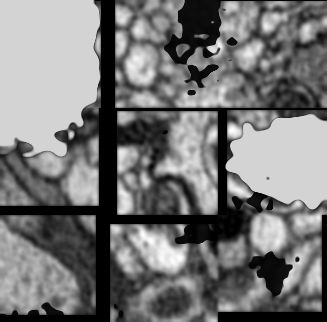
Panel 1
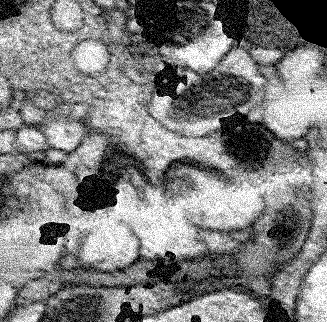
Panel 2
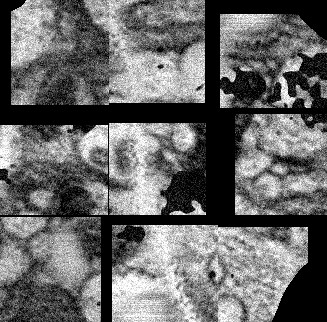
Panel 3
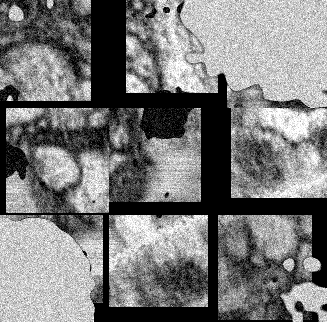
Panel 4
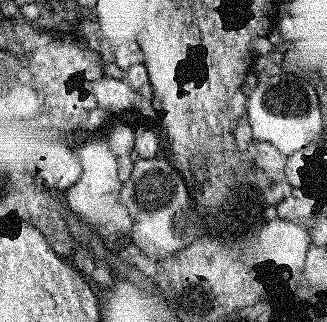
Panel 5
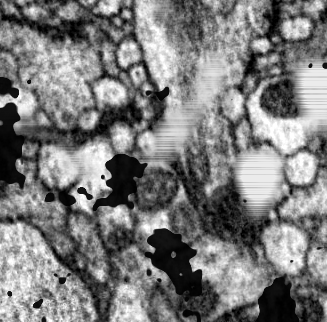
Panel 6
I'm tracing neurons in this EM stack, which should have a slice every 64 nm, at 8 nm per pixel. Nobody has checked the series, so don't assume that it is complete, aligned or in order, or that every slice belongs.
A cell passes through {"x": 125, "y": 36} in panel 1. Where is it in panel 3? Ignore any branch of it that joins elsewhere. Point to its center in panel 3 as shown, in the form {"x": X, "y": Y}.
{"x": 300, "y": 184}

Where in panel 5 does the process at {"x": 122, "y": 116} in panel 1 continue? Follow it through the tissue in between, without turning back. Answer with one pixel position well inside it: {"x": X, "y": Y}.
{"x": 94, "y": 121}

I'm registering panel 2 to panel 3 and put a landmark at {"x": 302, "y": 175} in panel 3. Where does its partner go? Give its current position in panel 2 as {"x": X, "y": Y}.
{"x": 32, "y": 148}

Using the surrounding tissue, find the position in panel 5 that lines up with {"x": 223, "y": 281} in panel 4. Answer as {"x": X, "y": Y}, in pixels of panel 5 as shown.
{"x": 230, "y": 288}

